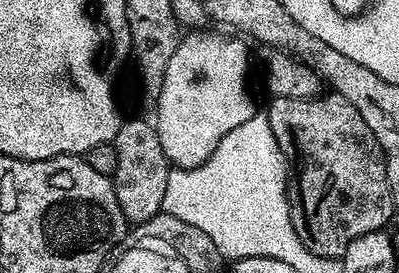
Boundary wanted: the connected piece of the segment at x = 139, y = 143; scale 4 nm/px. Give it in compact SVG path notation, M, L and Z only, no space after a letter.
M124 119L113 143L117 154L117 168L113 179L121 214L125 214L132 225L146 225L147 221L163 212L165 186L169 183L173 165L165 158L165 150L161 150L161 140L150 119Z

